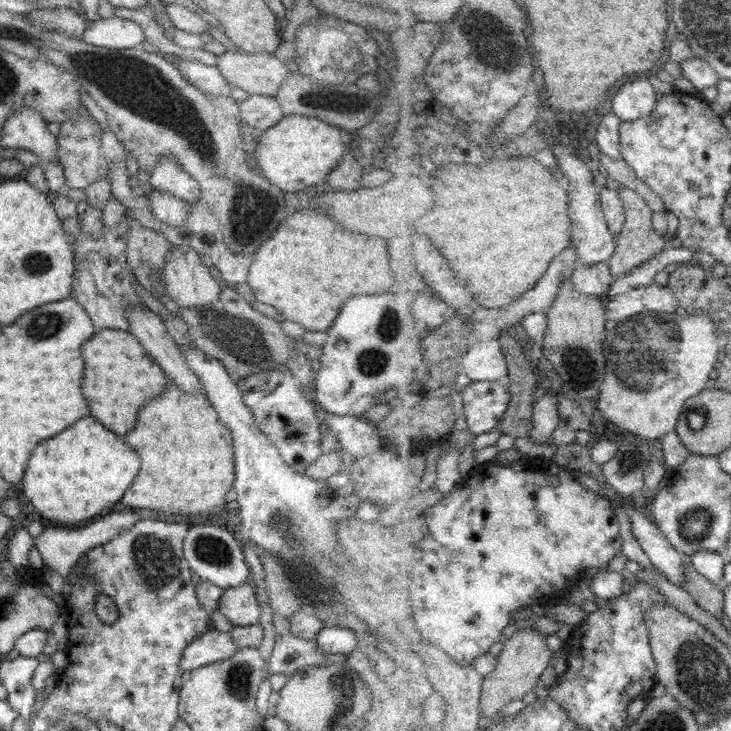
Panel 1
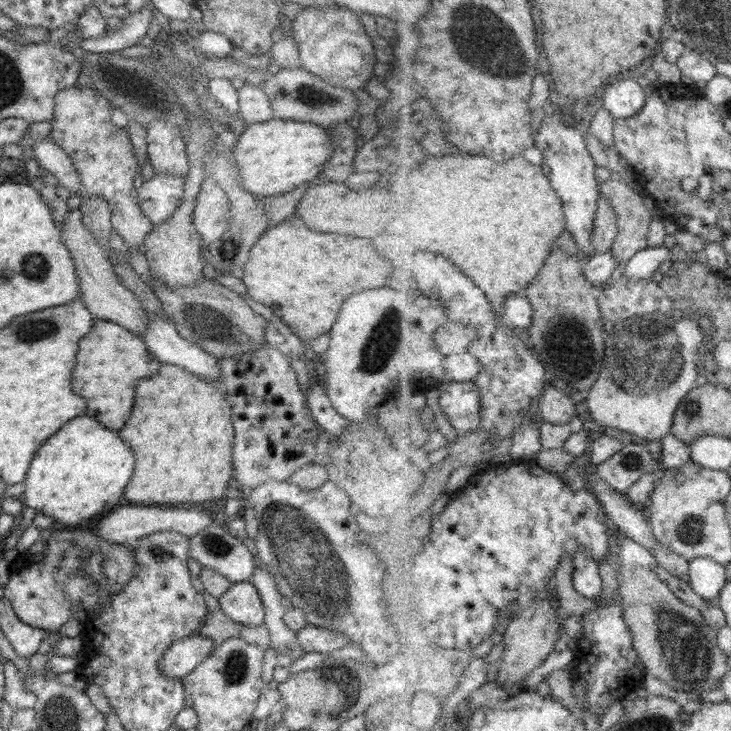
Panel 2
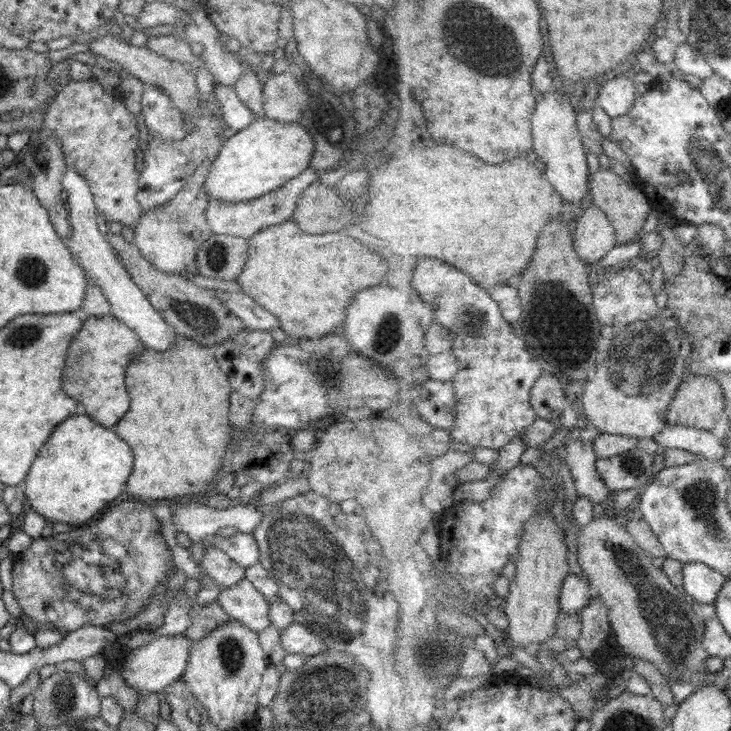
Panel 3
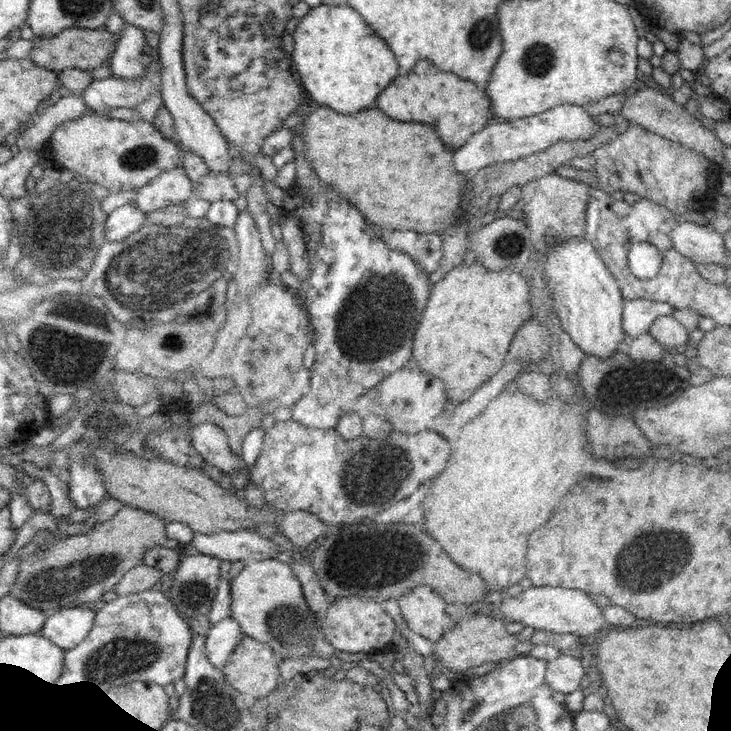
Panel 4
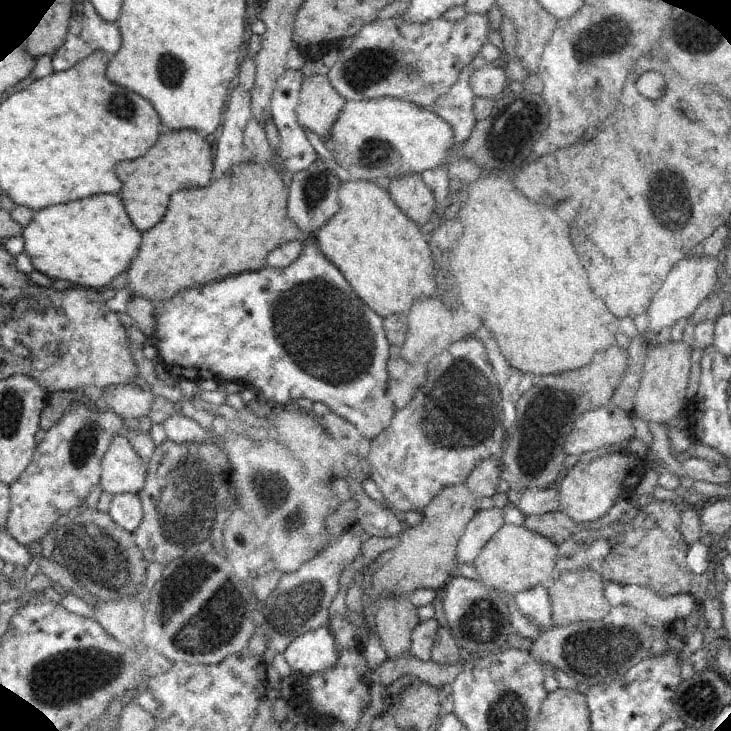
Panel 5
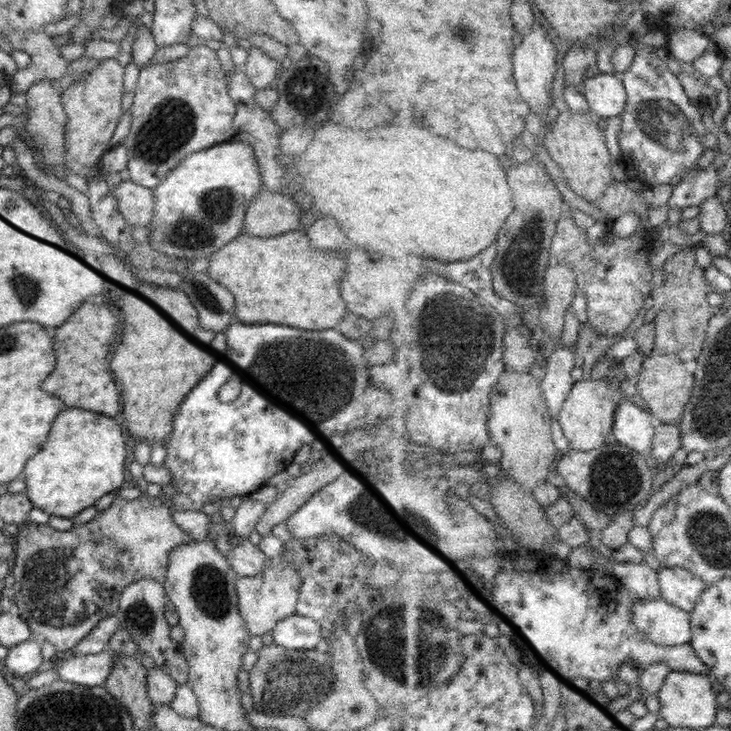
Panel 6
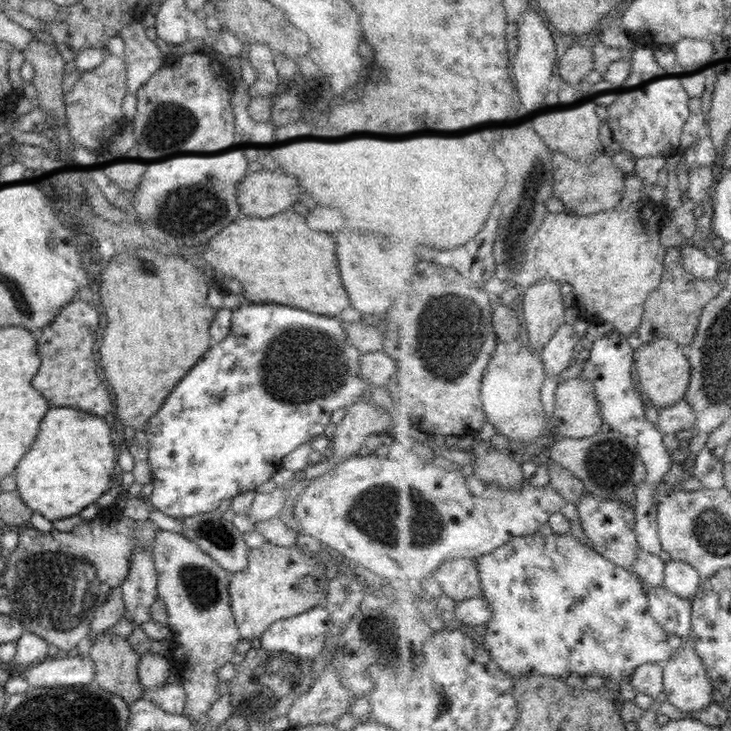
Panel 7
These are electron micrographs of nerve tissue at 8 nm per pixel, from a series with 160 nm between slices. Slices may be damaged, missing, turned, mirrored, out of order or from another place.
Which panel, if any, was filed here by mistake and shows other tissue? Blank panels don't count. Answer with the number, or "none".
none

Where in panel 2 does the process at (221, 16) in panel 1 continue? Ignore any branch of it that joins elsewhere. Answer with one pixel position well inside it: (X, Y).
(232, 0)

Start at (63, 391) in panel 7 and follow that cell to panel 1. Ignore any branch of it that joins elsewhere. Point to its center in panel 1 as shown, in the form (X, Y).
(118, 375)

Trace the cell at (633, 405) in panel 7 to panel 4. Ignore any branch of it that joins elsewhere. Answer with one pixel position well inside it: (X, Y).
(222, 639)

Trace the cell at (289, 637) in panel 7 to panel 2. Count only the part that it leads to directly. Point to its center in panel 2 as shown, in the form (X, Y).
(311, 639)

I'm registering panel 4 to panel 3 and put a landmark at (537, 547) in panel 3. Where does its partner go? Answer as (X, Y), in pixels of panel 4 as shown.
(145, 483)

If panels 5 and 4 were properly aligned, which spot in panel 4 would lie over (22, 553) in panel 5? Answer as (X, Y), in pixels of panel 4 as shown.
(38, 151)

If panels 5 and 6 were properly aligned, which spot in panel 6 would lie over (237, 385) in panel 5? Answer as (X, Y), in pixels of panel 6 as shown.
(295, 456)

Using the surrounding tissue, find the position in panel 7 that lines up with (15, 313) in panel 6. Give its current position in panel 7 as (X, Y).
(9, 312)

